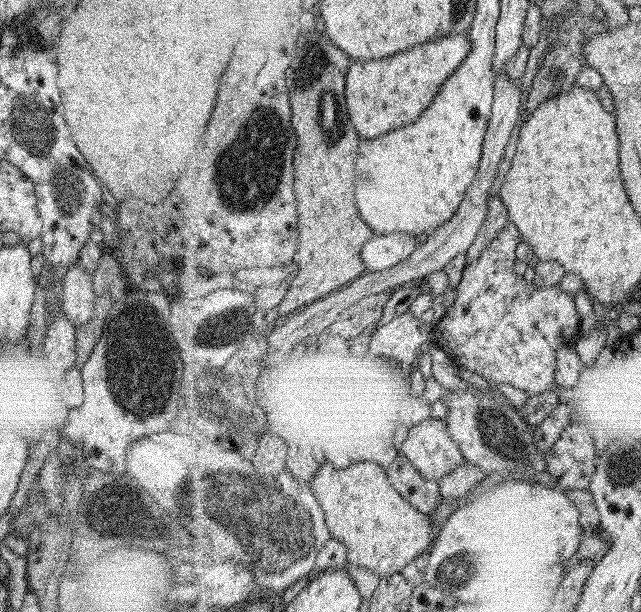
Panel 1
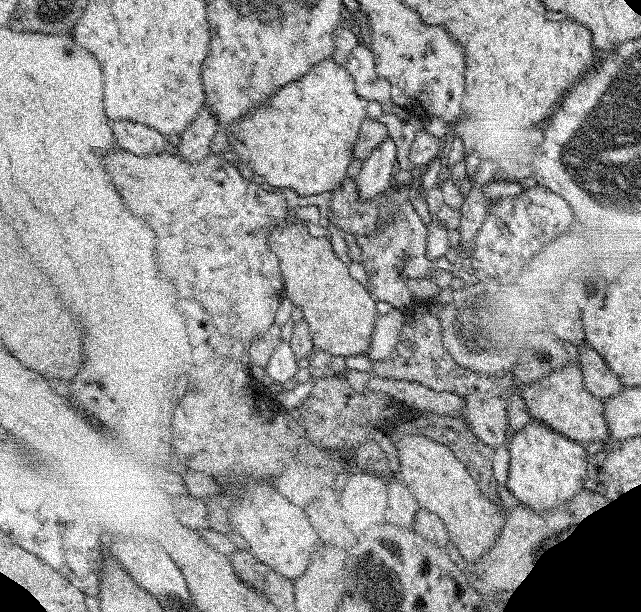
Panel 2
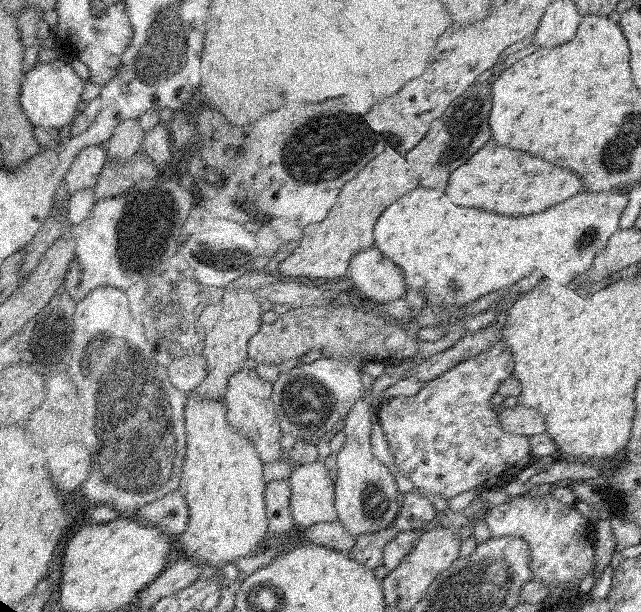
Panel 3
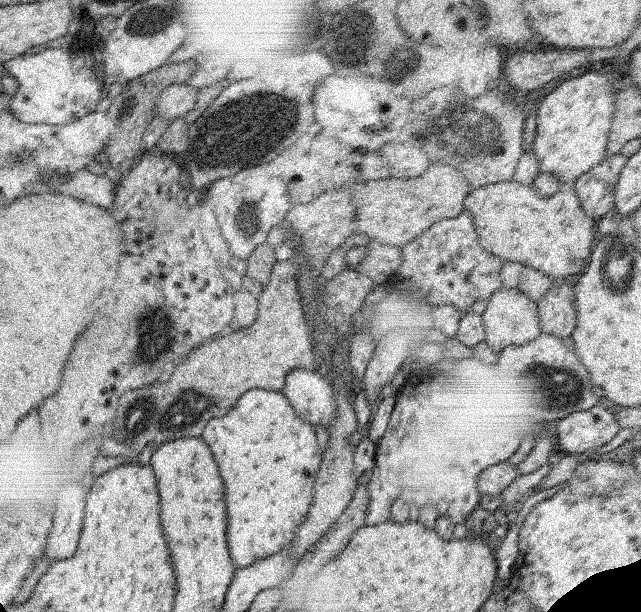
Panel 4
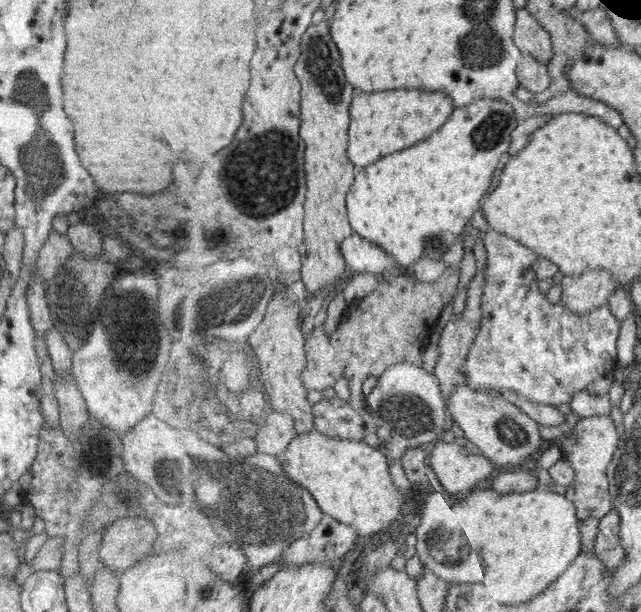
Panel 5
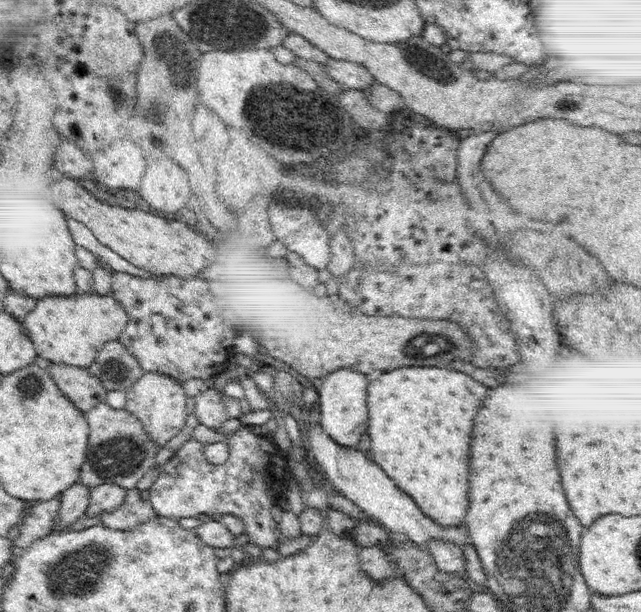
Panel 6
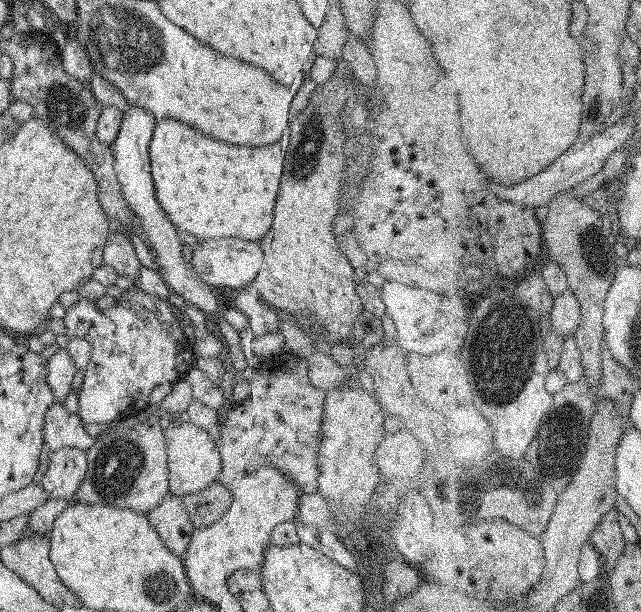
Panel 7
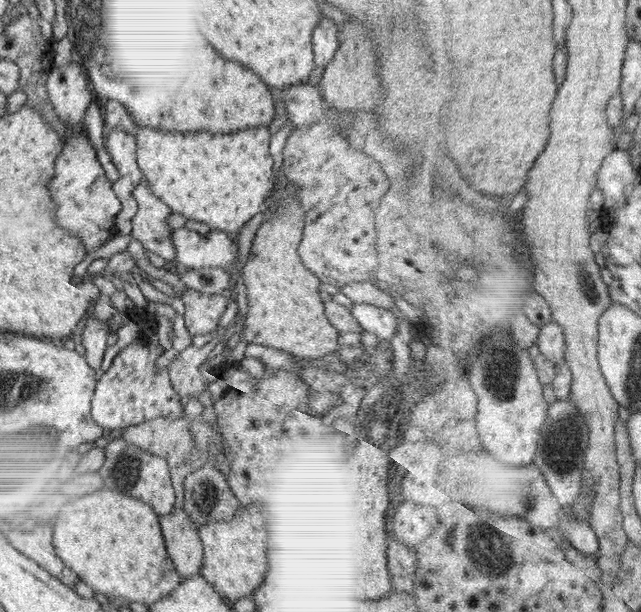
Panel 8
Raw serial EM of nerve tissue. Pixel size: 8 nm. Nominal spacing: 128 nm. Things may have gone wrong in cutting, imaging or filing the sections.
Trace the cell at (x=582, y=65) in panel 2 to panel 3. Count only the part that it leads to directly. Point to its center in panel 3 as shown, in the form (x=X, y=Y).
(x=584, y=341)

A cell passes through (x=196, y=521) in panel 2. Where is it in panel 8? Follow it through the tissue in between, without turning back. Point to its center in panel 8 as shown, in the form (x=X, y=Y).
(x=553, y=343)

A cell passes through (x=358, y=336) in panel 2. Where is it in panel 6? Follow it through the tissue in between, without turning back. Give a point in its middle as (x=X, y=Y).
(x=317, y=334)

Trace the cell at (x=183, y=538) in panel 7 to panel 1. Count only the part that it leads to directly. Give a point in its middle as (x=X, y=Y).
(x=460, y=482)

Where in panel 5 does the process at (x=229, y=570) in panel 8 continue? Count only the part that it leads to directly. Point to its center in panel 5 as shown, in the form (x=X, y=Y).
(x=345, y=474)

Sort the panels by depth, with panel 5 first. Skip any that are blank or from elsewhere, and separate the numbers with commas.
5, 3, 1, 4, 7, 6, 8, 2

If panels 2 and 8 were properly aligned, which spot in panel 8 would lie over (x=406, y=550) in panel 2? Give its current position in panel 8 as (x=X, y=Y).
(x=438, y=546)

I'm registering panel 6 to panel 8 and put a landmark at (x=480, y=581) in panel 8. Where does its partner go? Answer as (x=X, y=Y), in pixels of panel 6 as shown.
(x=85, y=91)

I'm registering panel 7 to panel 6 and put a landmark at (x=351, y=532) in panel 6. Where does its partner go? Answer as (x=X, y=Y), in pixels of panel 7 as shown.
(x=113, y=240)

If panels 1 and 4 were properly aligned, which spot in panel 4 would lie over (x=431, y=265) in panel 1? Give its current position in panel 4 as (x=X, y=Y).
(x=350, y=413)

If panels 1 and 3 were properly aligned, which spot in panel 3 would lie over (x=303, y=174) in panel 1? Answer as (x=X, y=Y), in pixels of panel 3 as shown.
(x=366, y=174)

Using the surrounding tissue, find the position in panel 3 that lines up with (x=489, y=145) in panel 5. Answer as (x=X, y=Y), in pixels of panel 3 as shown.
(x=576, y=260)

